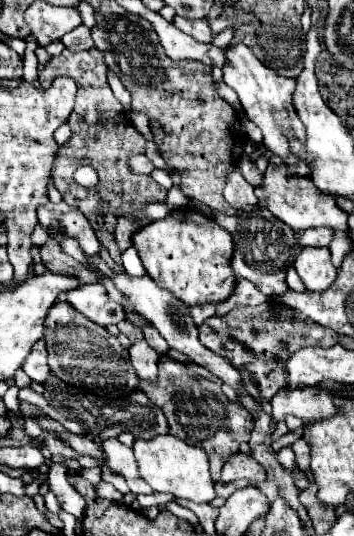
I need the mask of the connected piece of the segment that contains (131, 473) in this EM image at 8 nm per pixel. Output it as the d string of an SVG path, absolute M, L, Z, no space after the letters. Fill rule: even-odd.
M107 438L101 442L101 450L103 450L103 460L107 464L109 470L113 470L115 474L121 474L131 492L133 494L151 494L151 486L139 476L137 472L137 460L133 456L133 450L123 446L117 438Z

